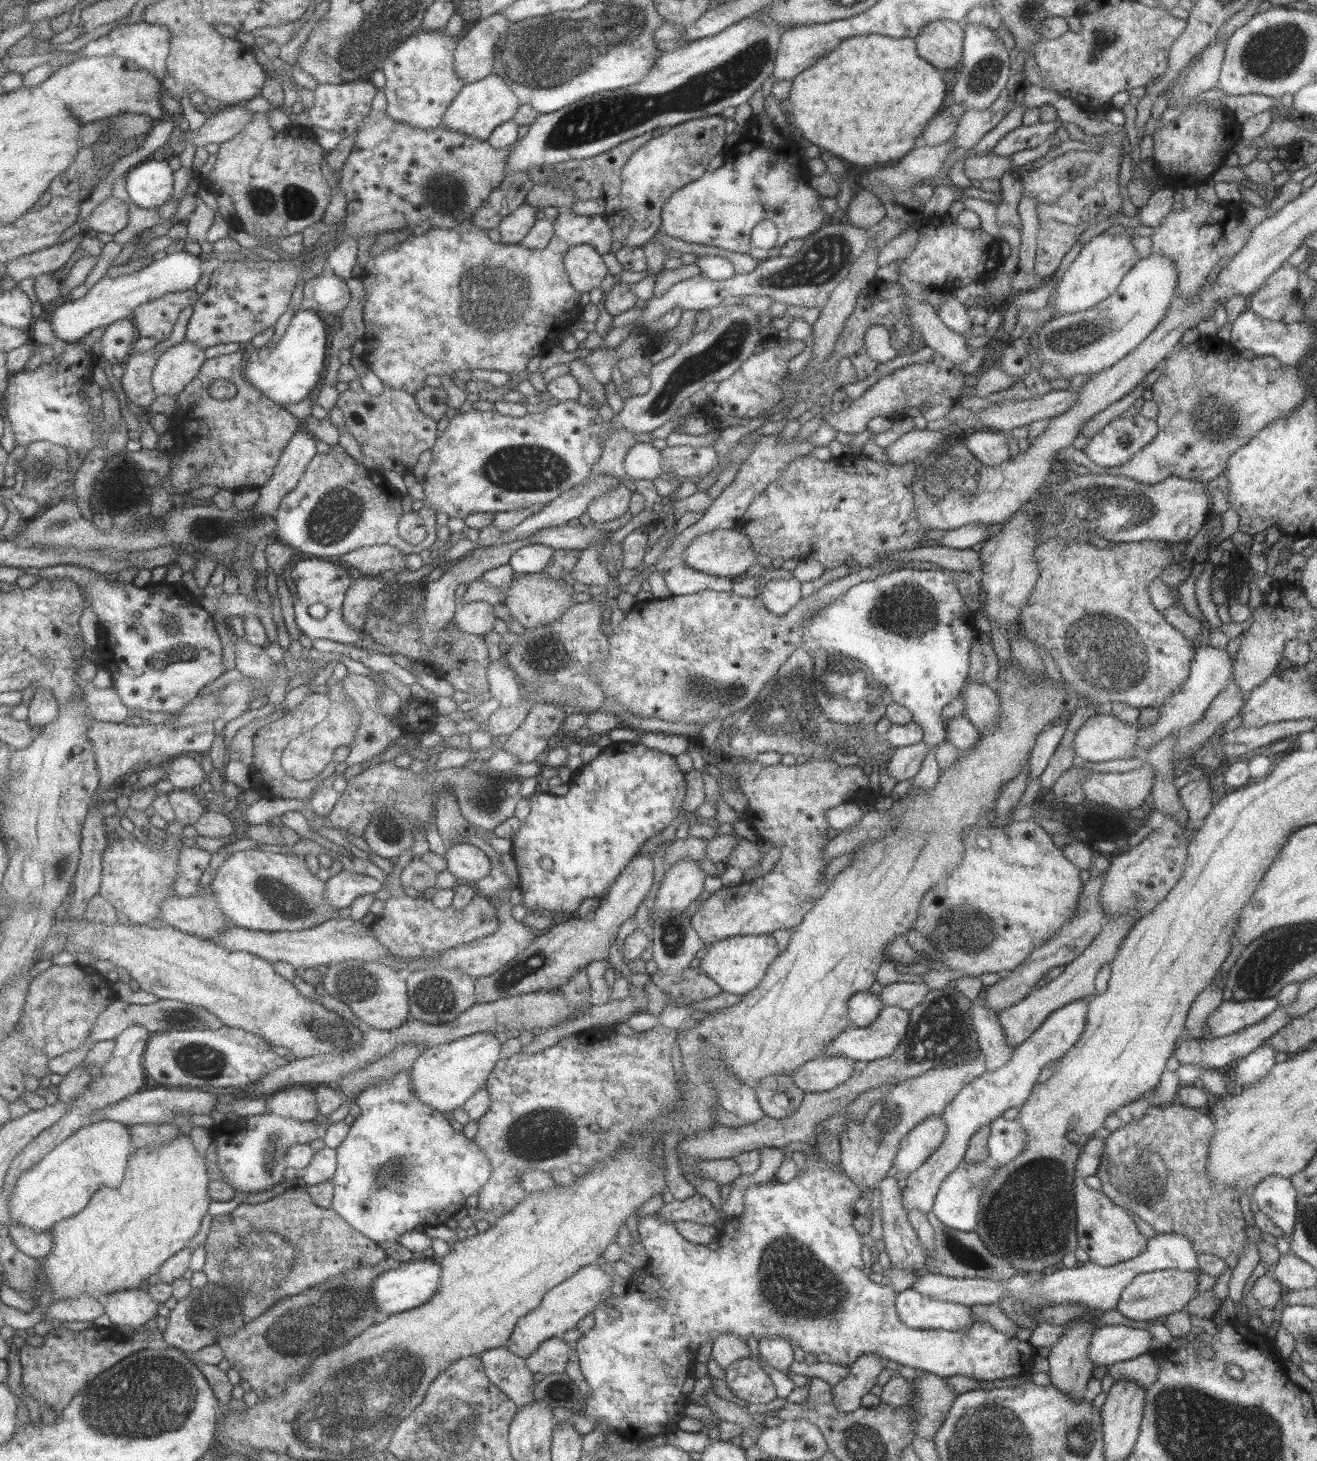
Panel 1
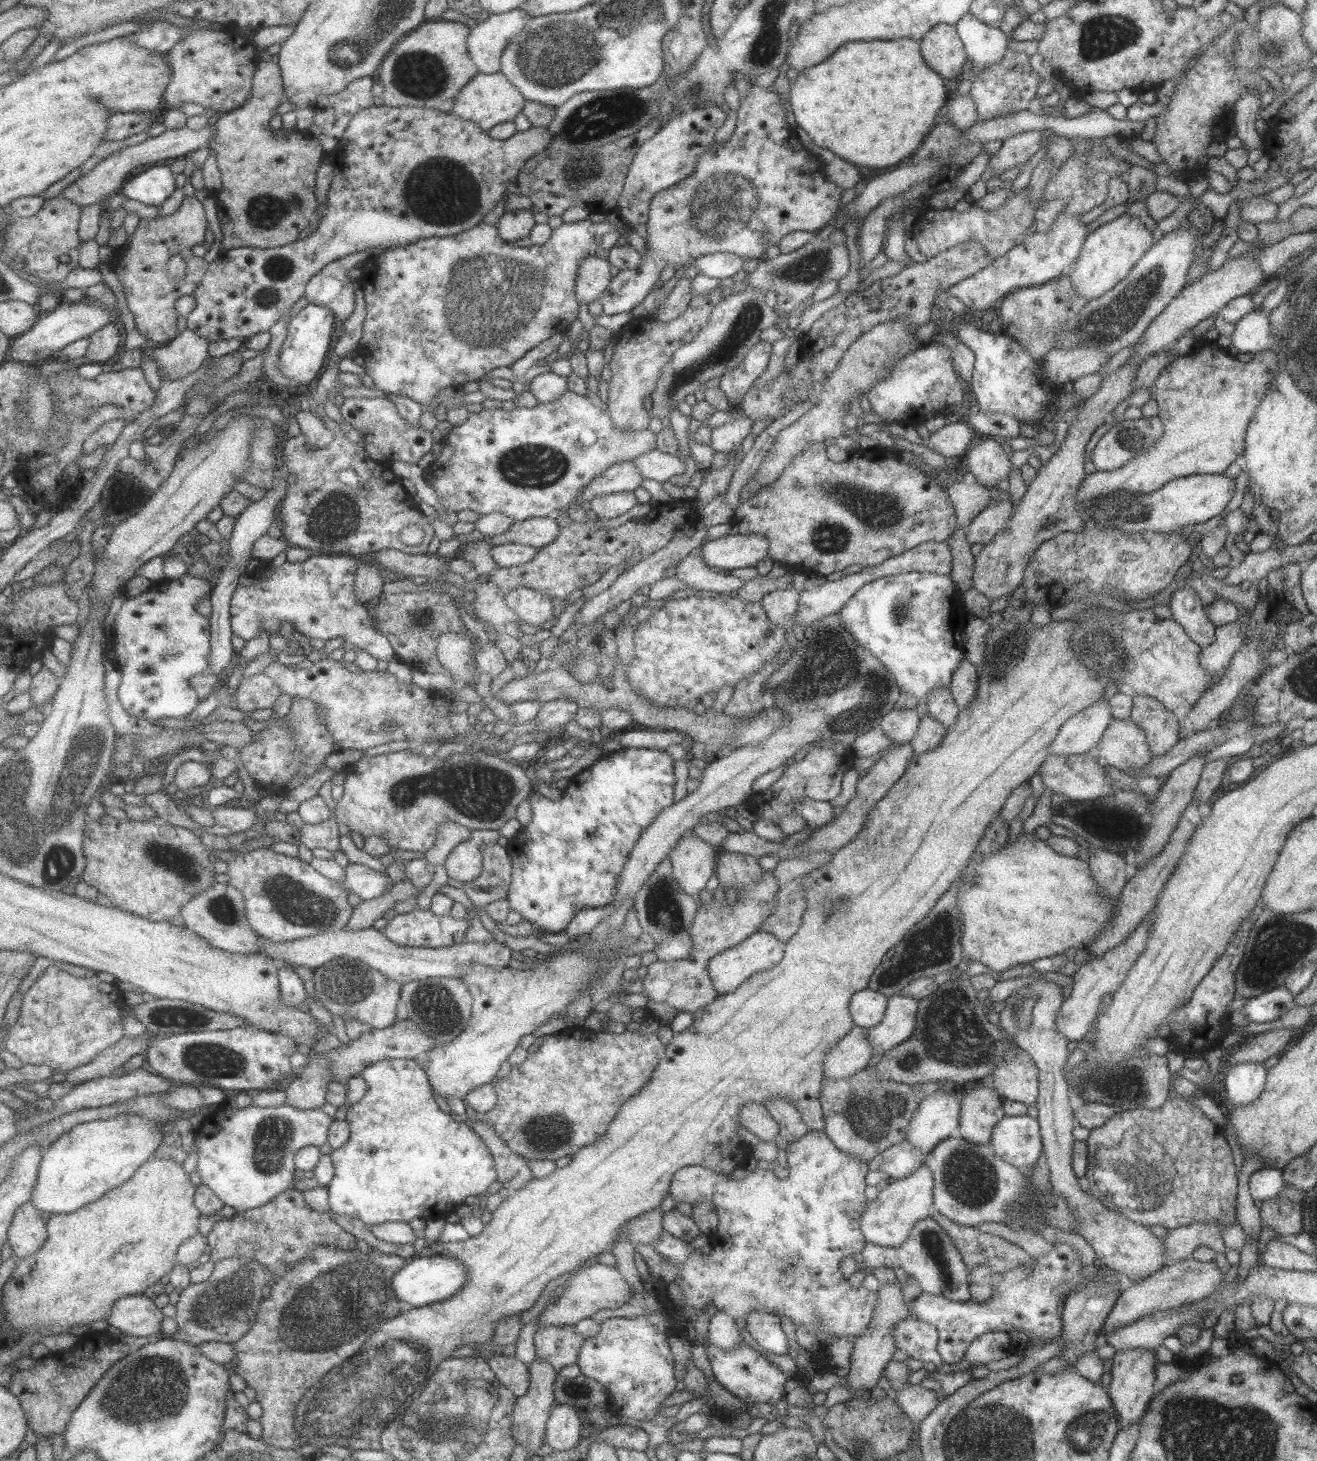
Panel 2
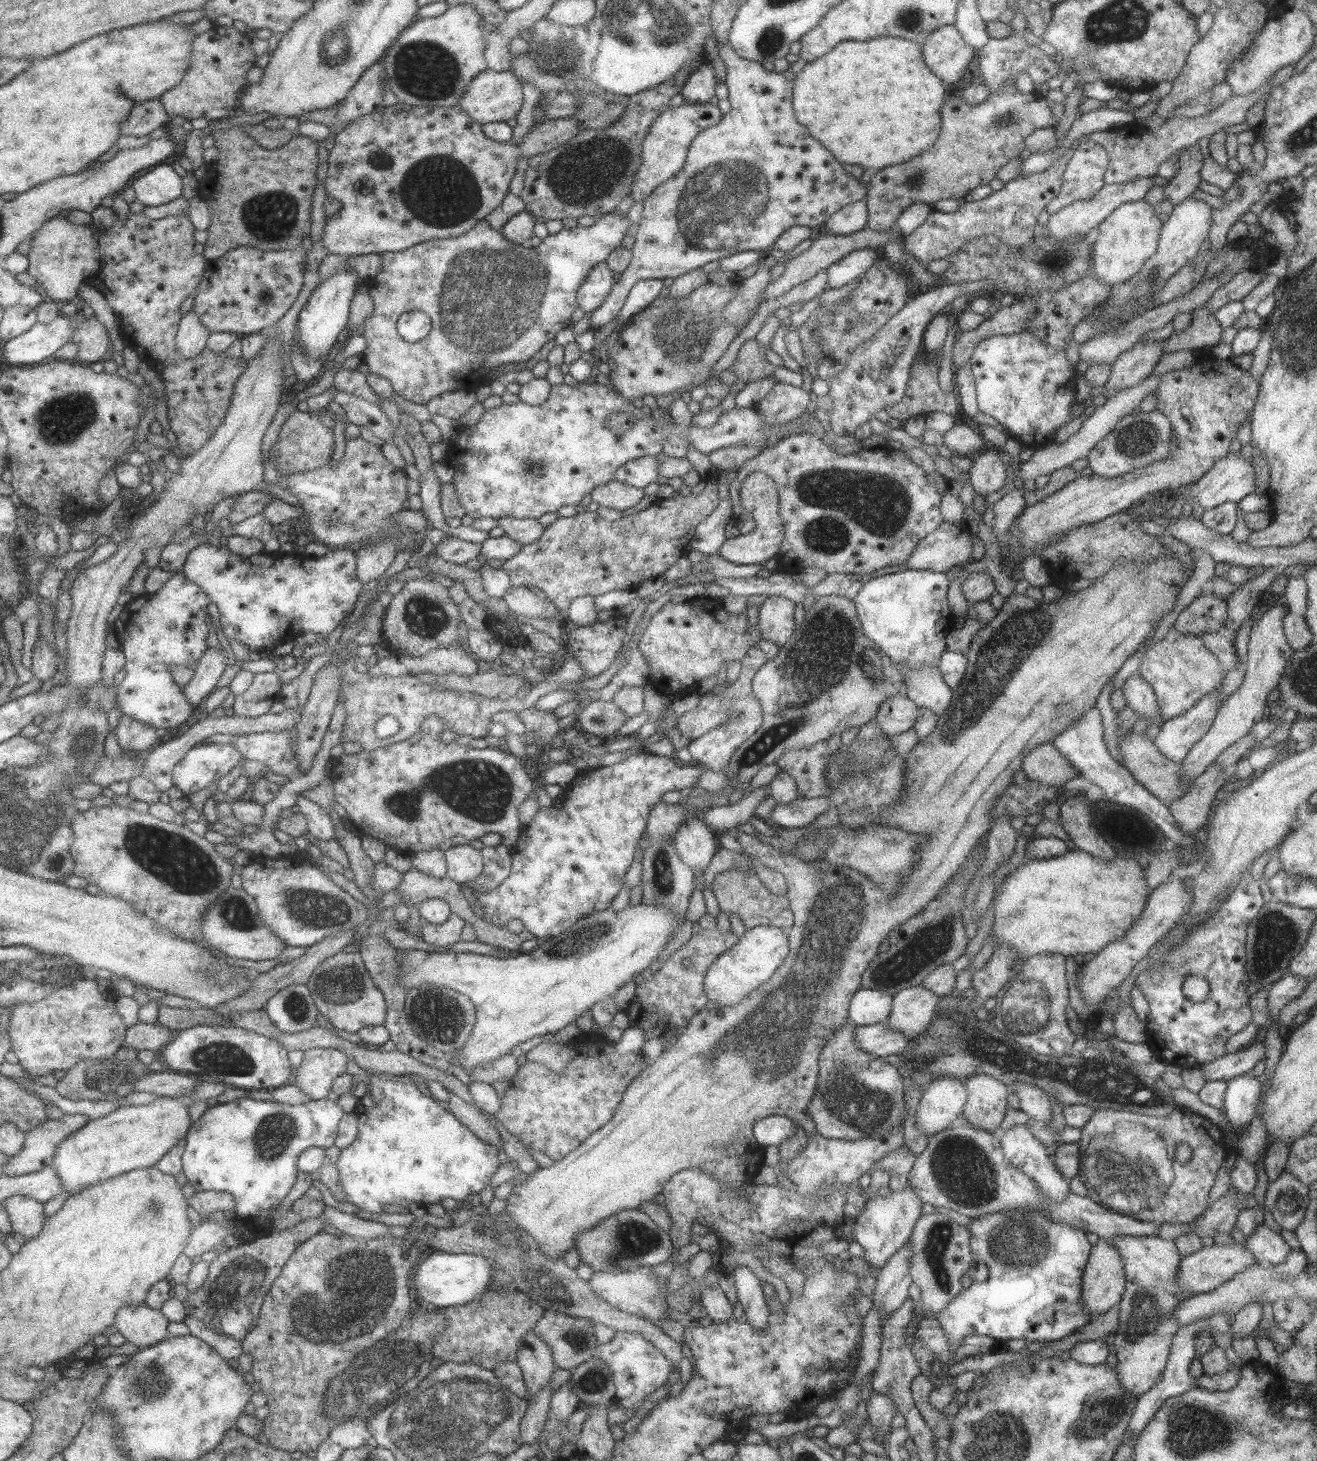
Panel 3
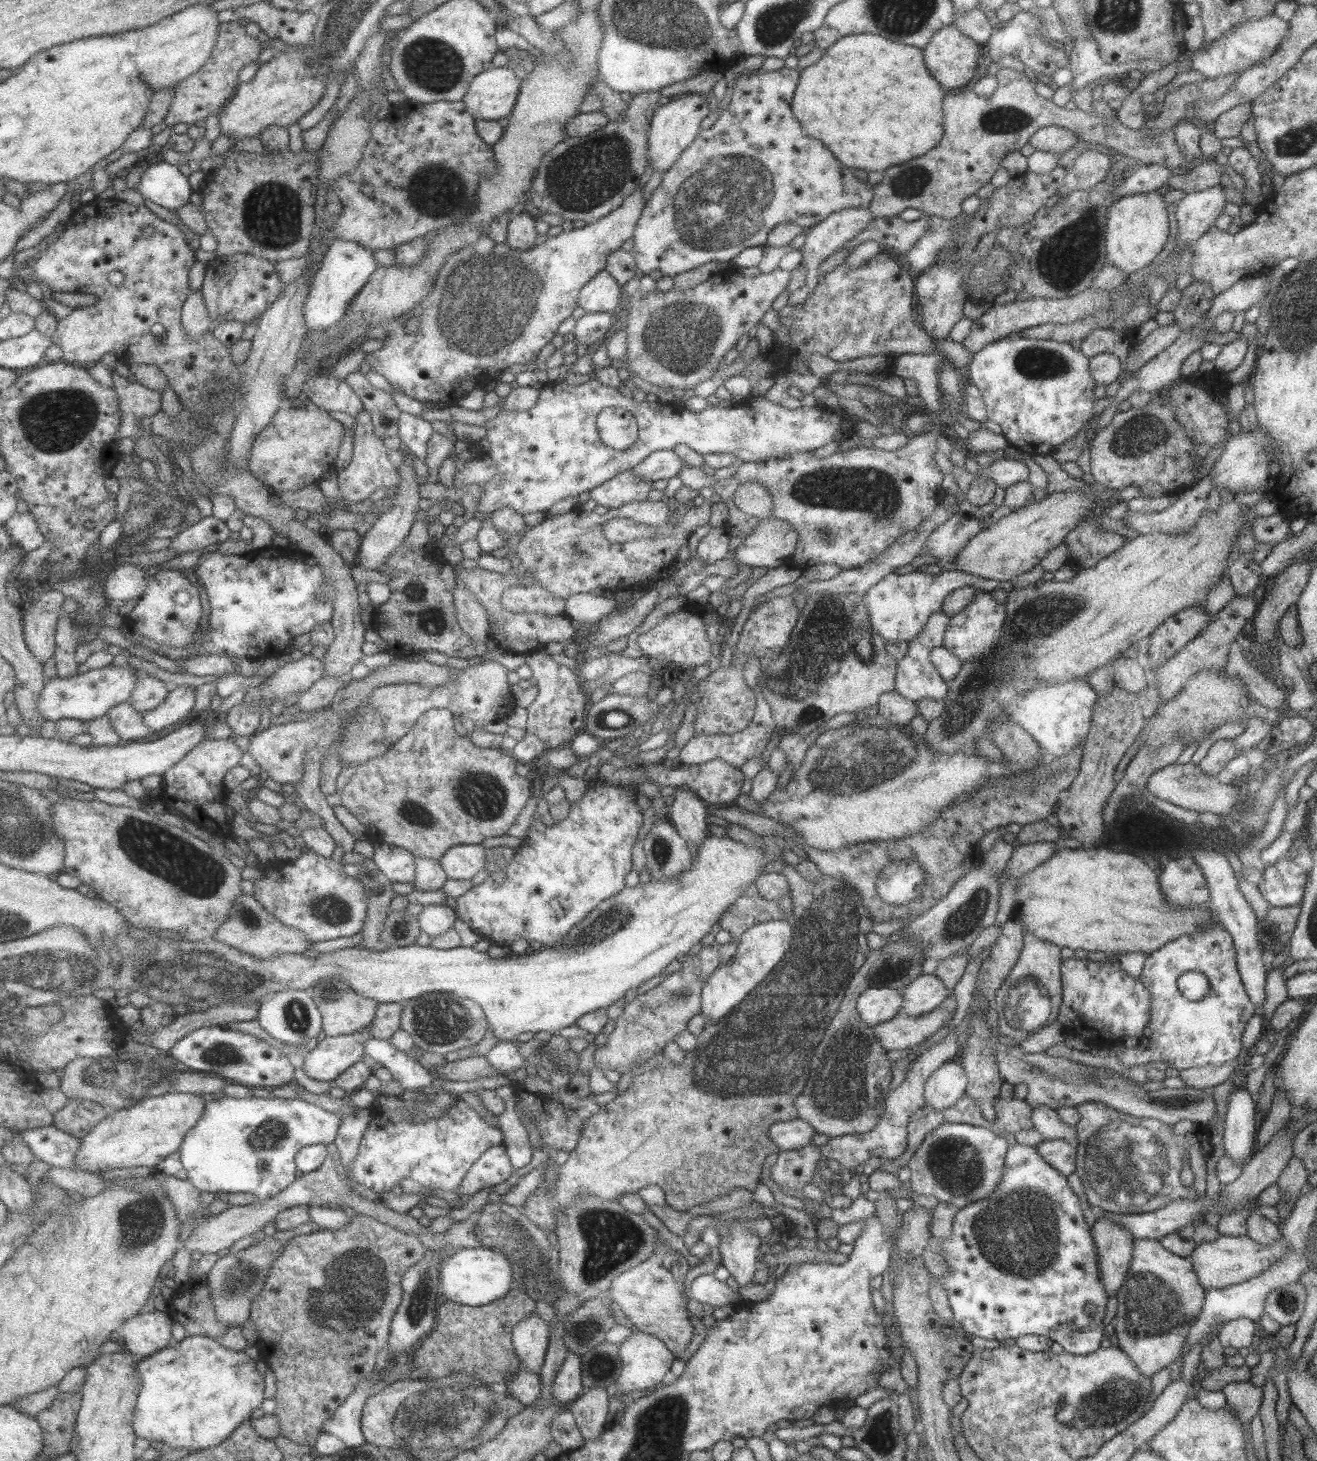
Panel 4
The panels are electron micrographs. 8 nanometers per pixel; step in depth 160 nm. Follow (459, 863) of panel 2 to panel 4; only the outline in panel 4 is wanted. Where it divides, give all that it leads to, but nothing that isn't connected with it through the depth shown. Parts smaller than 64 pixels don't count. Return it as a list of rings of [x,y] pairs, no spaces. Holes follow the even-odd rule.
[[[480,844],[453,845],[438,860],[447,879],[470,880],[484,868],[484,848]]]

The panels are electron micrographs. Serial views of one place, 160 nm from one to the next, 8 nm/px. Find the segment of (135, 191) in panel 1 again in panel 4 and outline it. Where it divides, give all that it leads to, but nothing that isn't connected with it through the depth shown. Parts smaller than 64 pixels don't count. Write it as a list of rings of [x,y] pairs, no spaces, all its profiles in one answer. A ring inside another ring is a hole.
[[[162,160],[151,164],[142,174],[138,190],[143,198],[170,211],[187,205],[194,195],[189,175],[185,176],[175,164]]]

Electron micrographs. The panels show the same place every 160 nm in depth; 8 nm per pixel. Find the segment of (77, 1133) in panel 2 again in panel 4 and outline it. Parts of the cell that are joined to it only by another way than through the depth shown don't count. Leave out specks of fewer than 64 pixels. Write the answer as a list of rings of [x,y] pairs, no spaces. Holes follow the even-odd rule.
[[[177,1091],[146,1098],[141,1104],[131,1108],[110,1111],[108,1117],[103,1119],[90,1134],[81,1138],[82,1145],[75,1166],[77,1169],[83,1169],[83,1172],[93,1172],[93,1174],[110,1169],[130,1169],[142,1166],[156,1168],[168,1156],[180,1150],[187,1133],[202,1119],[205,1111],[206,1100],[202,1095]]]

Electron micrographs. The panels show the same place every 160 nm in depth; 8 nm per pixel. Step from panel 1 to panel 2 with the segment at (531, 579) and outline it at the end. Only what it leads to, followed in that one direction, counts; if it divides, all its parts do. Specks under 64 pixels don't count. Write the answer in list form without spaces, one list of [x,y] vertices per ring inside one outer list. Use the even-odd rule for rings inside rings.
[[[517,587],[504,594],[504,603],[518,616],[519,620],[531,625],[544,626],[552,616],[549,596],[531,587]]]

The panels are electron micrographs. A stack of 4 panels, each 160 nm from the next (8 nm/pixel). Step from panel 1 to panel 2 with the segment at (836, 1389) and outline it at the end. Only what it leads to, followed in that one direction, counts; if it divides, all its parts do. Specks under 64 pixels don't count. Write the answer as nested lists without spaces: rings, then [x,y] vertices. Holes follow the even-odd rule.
[[[896,1279],[894,1282],[879,1284],[877,1304],[873,1308],[871,1322],[866,1329],[853,1341],[852,1353],[850,1354],[850,1367],[846,1376],[848,1388],[856,1389],[865,1387],[868,1390],[879,1380],[881,1371],[896,1350],[894,1328],[901,1319],[908,1317],[907,1309],[902,1302],[901,1285]]]

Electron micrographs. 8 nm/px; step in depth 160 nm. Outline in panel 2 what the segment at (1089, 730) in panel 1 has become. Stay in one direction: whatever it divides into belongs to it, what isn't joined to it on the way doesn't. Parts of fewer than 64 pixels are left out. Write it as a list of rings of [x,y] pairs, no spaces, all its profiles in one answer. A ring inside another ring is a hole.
[[[1113,719],[1093,754],[1103,765],[1118,770],[1139,771],[1152,760],[1145,734],[1129,719]]]

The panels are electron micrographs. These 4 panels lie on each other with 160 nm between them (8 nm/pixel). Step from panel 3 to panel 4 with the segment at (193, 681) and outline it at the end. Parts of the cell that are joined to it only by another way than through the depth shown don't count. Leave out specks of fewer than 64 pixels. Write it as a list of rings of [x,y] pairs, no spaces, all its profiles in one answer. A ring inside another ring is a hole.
[[[185,685],[172,687],[167,700],[159,708],[143,715],[143,721],[155,732],[169,728],[171,724],[185,722],[191,719],[191,713],[195,708],[195,698],[197,698],[197,687]]]

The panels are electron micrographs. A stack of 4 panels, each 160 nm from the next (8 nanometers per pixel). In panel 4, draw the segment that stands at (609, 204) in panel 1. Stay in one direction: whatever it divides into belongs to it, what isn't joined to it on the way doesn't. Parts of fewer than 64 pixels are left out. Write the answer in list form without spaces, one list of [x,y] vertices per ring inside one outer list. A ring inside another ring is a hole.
[[[684,93],[670,99],[666,104],[659,105],[653,112],[647,128],[646,158],[652,170],[663,174],[679,158],[680,152],[701,130],[699,122],[713,111],[713,101],[706,94]]]

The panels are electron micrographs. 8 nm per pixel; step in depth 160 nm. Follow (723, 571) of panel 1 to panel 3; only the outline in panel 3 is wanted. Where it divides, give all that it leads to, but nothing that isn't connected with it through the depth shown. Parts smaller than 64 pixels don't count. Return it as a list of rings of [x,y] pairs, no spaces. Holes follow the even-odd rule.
[[[764,472],[749,473],[739,485],[740,506],[754,520],[754,527],[744,535],[728,538],[720,548],[719,555],[735,564],[763,564],[780,550],[784,539],[783,523],[778,511],[778,494],[774,480]]]

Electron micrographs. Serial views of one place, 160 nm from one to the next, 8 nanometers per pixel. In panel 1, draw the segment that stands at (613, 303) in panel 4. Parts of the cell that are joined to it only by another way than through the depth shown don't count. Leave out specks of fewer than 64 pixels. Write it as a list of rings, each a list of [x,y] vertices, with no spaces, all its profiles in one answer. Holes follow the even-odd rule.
[[[579,244],[565,250],[561,262],[571,287],[579,293],[589,293],[599,288],[599,283],[609,273],[601,256],[589,244]]]

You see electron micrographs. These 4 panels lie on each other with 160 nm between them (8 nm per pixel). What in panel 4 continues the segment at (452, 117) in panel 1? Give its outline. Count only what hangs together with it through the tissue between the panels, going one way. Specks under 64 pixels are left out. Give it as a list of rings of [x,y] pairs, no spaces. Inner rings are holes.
[[[507,66],[492,67],[476,74],[462,96],[464,108],[474,119],[507,118],[513,108],[520,81]]]

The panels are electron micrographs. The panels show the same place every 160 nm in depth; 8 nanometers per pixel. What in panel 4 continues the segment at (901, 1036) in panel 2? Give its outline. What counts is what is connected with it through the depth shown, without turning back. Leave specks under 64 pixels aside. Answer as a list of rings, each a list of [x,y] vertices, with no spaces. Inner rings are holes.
[[[923,974],[911,980],[900,991],[902,995],[901,1014],[917,1016],[931,1012],[947,996],[944,982],[934,974]]]

